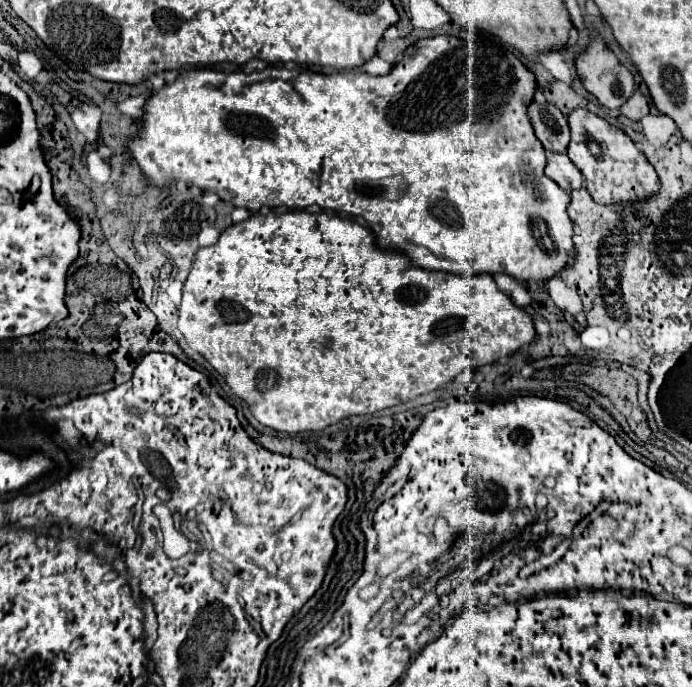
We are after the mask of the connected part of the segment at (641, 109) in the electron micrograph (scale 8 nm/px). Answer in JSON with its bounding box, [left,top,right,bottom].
[621,91,649,121]

